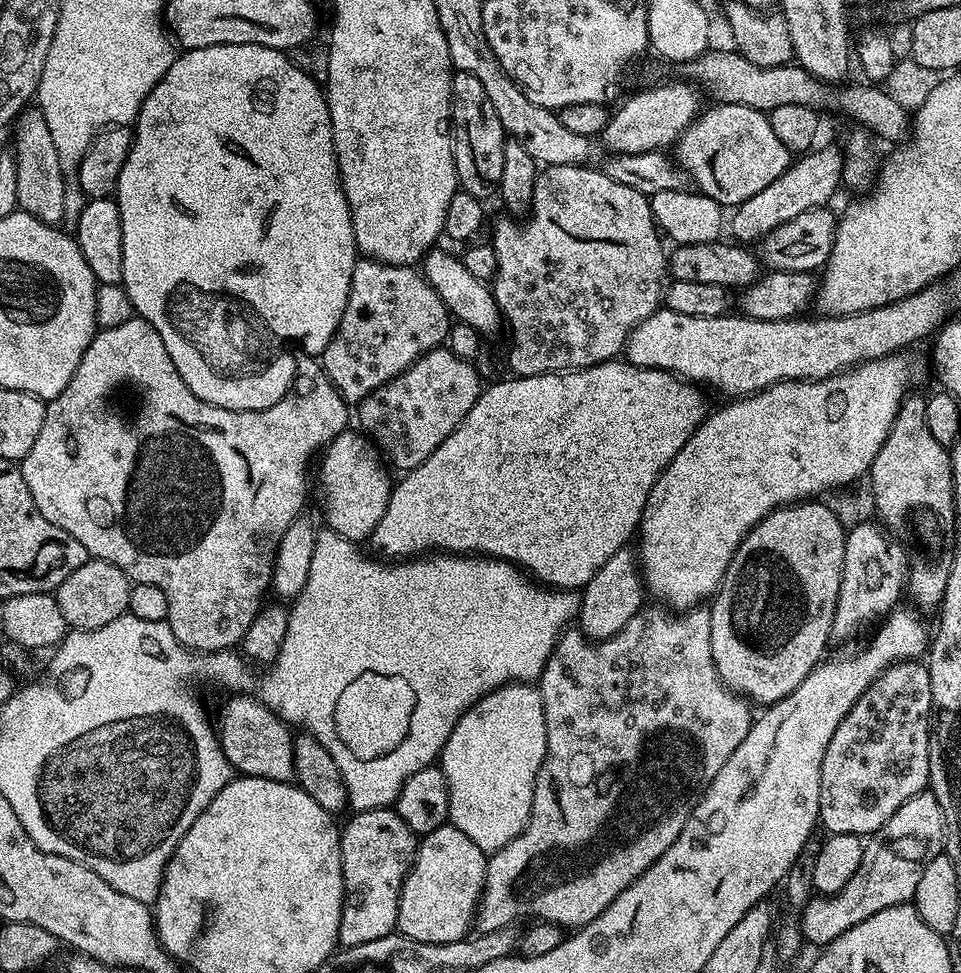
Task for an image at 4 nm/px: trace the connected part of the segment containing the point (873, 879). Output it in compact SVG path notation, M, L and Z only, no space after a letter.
M931 790L914 794L914 798L902 802L902 806L894 810L891 818L878 831L867 837L862 862L858 870L854 870L854 878L850 878L850 882L846 882L846 886L842 886L842 890L838 890L833 896L812 896L800 920L805 941L809 945L817 946L829 944L834 942L834 938L838 938L838 934L846 934L850 926L866 922L870 914L878 914L878 910L886 910L890 906L909 903L914 890L918 890L918 882L922 878L922 870L926 870L926 862L930 862L930 858L941 855L944 851L944 815L942 806L938 806L938 798L934 798Z

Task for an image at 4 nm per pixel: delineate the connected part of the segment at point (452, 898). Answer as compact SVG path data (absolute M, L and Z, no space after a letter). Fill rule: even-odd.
M452 823L423 833L416 845L412 869L400 891L396 919L399 935L427 944L449 944L465 939L473 927L487 873L488 856Z

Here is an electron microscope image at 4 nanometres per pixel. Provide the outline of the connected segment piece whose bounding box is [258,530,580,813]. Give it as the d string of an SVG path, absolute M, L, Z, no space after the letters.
M317 531L314 556L310 558L310 578L306 578L304 589L291 601L282 650L278 650L276 659L267 665L265 672L268 673L261 678L260 692L258 691L258 699L285 724L301 724L304 727L301 729L307 735L318 738L318 742L322 742L322 746L330 750L330 758L334 758L338 770L344 776L348 808L353 813L395 805L396 795L400 793L400 787L404 785L406 778L410 778L410 774L415 774L417 770L437 763L446 738L450 738L450 730L454 730L461 714L469 706L476 704L481 696L504 684L539 681L560 635L577 619L580 610L580 598L575 591L549 588L507 560L479 554L449 554L440 550L435 554L420 554L403 562L385 562L380 558L371 560L359 550L355 543L344 540L331 531Z

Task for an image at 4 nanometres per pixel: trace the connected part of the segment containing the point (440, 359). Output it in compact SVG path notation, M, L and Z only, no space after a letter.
M441 346L420 356L401 375L361 400L356 411L363 425L360 426L378 448L384 462L393 469L396 467L398 471L405 472L417 468L437 449L438 445L446 440L449 434L461 424L462 418L469 413L481 391L482 378L476 366L458 358L450 348Z

